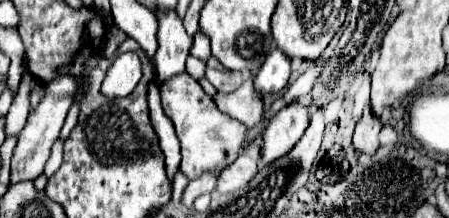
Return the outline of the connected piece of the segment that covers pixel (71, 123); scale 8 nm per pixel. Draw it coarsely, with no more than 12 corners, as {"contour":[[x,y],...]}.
{"contour":[[74,103],[60,131],[60,139],[65,141],[78,123],[80,105]]}

